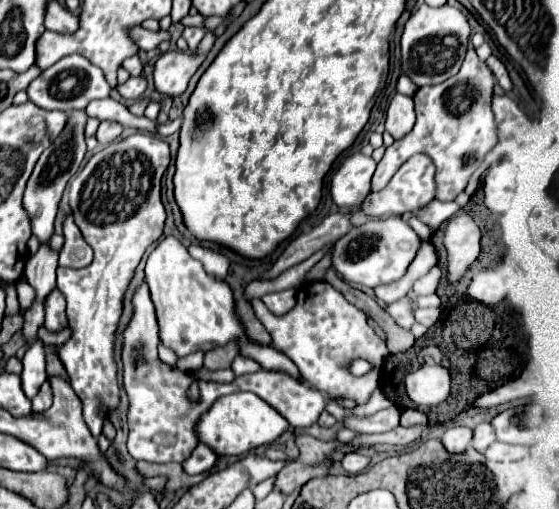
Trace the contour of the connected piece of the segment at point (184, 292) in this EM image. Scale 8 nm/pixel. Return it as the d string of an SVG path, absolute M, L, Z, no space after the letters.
M165 236L147 258L145 282L157 310L157 324L161 334L161 344L171 348L177 356L187 356L197 350L211 350L223 346L229 340L241 344L241 354L255 358L265 370L283 370L293 378L301 378L295 364L275 350L273 346L259 346L243 334L243 326L233 312L233 292L227 282L207 274L199 260L193 260L187 248L175 238Z

